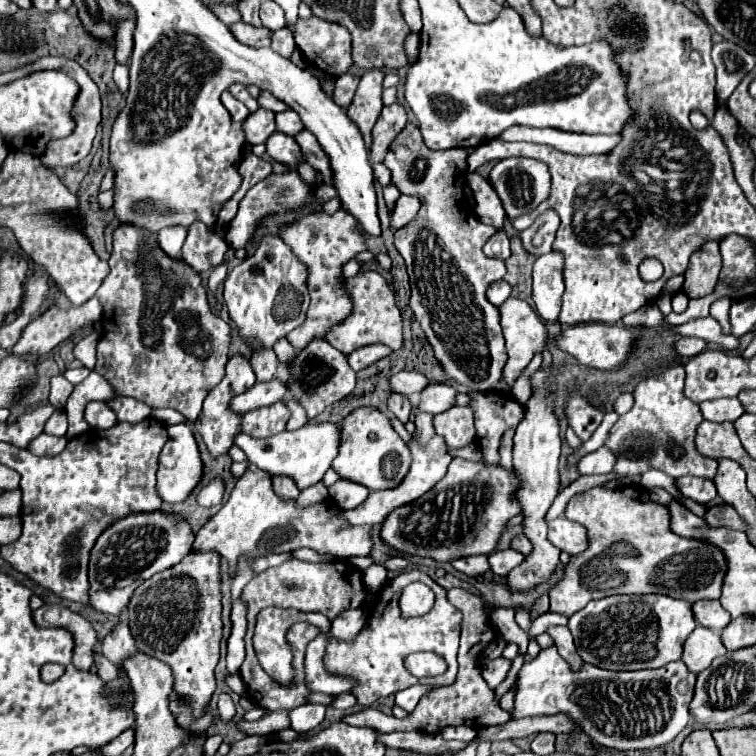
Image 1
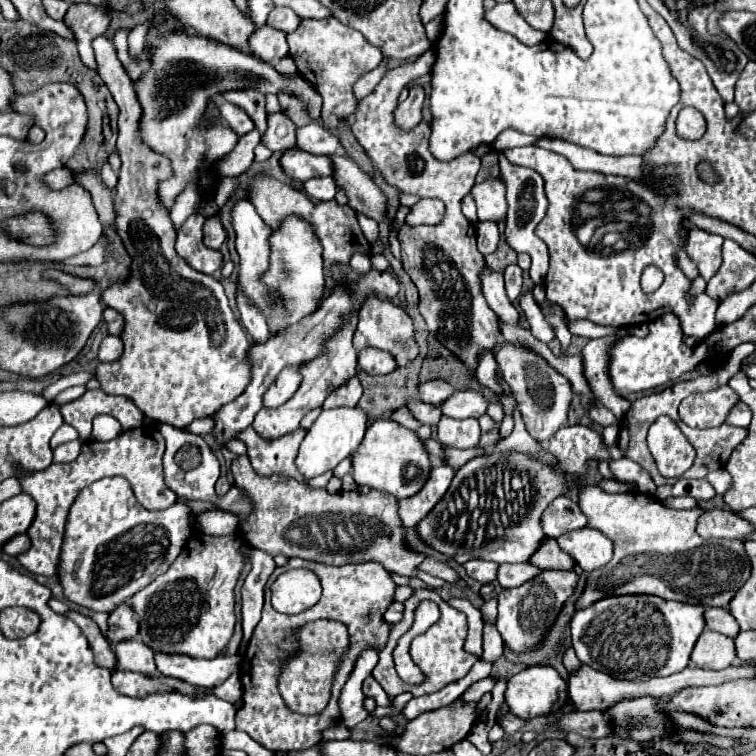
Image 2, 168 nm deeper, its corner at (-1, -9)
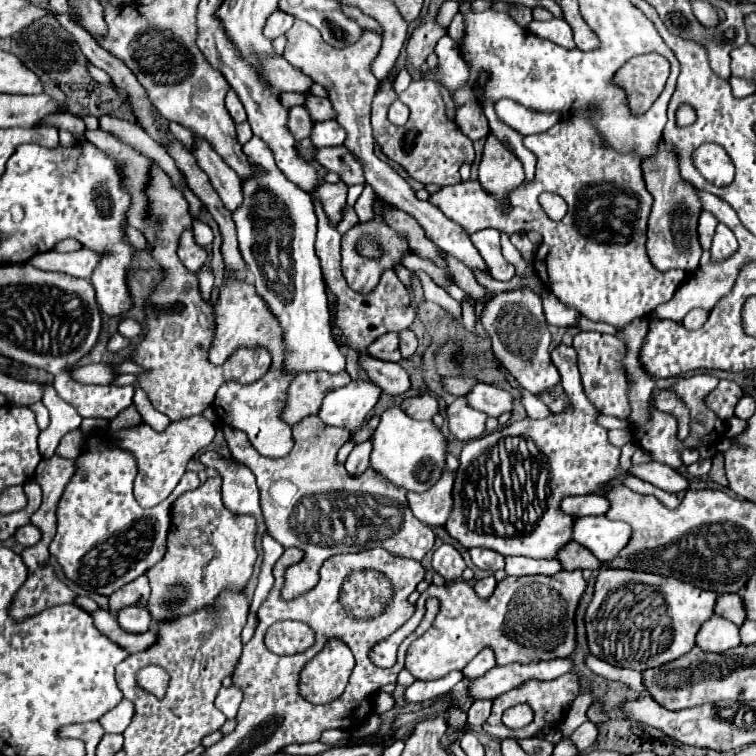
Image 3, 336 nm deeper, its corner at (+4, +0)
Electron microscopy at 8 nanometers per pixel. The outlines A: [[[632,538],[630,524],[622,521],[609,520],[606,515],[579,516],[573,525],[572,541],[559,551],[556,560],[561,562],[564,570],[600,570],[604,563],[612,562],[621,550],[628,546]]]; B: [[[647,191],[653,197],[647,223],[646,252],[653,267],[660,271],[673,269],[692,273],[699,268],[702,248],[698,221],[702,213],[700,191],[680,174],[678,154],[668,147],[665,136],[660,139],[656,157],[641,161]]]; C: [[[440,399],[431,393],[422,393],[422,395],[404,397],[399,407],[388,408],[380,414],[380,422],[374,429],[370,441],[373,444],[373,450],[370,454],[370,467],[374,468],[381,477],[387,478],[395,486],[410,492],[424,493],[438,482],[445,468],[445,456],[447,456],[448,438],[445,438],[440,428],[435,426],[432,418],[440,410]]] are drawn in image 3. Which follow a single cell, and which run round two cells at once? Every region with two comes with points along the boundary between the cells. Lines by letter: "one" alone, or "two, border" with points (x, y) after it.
A: two, border (572, 541), (574, 540), (584, 545), (602, 564)
B: one
C: two, border (399, 407), (415, 419), (431, 420)

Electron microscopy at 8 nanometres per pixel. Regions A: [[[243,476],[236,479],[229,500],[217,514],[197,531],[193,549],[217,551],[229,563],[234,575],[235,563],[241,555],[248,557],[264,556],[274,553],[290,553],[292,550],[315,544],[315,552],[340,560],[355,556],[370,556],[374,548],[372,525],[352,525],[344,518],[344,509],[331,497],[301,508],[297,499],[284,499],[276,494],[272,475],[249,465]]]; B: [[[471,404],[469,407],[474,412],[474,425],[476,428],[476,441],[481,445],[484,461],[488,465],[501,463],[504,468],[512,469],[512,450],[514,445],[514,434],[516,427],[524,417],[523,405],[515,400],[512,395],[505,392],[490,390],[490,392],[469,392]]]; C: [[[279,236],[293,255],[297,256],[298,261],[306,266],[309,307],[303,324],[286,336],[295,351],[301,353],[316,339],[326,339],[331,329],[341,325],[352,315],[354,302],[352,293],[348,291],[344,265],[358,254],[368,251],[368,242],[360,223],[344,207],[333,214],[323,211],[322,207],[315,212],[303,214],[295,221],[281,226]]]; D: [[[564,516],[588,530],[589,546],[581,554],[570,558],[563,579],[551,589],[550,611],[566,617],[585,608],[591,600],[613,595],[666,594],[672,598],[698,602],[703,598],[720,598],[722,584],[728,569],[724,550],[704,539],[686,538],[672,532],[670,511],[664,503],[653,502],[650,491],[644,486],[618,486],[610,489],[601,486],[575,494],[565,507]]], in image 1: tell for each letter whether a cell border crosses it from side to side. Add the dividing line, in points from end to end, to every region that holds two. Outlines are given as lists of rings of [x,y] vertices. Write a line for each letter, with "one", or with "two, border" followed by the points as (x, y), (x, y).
A: one
B: two, border (515, 428), (509, 427), (500, 437), (498, 445), (500, 462)
C: one
D: one

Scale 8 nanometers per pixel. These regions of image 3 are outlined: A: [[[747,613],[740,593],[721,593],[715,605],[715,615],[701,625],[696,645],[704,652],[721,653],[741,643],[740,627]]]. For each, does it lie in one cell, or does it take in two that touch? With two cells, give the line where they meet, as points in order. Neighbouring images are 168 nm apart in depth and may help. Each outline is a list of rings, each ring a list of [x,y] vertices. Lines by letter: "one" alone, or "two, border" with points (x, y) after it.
A: two, border (715, 614), (717, 613), (733, 621), (739, 627)

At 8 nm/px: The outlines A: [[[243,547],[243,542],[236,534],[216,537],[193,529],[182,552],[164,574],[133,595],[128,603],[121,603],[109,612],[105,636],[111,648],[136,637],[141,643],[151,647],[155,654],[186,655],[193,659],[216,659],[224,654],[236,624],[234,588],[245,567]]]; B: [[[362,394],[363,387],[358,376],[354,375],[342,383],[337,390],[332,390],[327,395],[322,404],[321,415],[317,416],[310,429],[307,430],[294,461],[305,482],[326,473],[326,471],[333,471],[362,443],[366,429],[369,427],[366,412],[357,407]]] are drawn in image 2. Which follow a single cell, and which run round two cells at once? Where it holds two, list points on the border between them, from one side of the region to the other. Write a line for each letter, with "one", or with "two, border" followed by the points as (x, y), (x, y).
A: two, border (128, 603), (138, 623), (136, 636)
B: two, border (356, 407), (335, 407), (323, 410)

